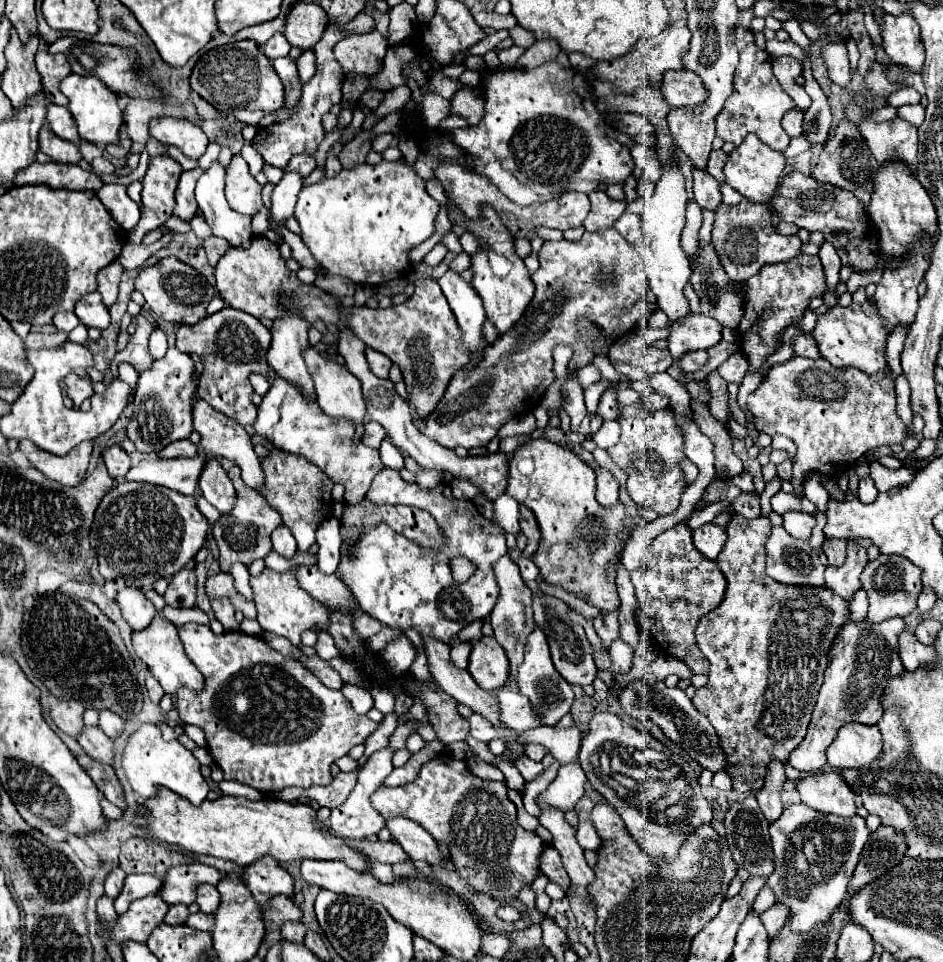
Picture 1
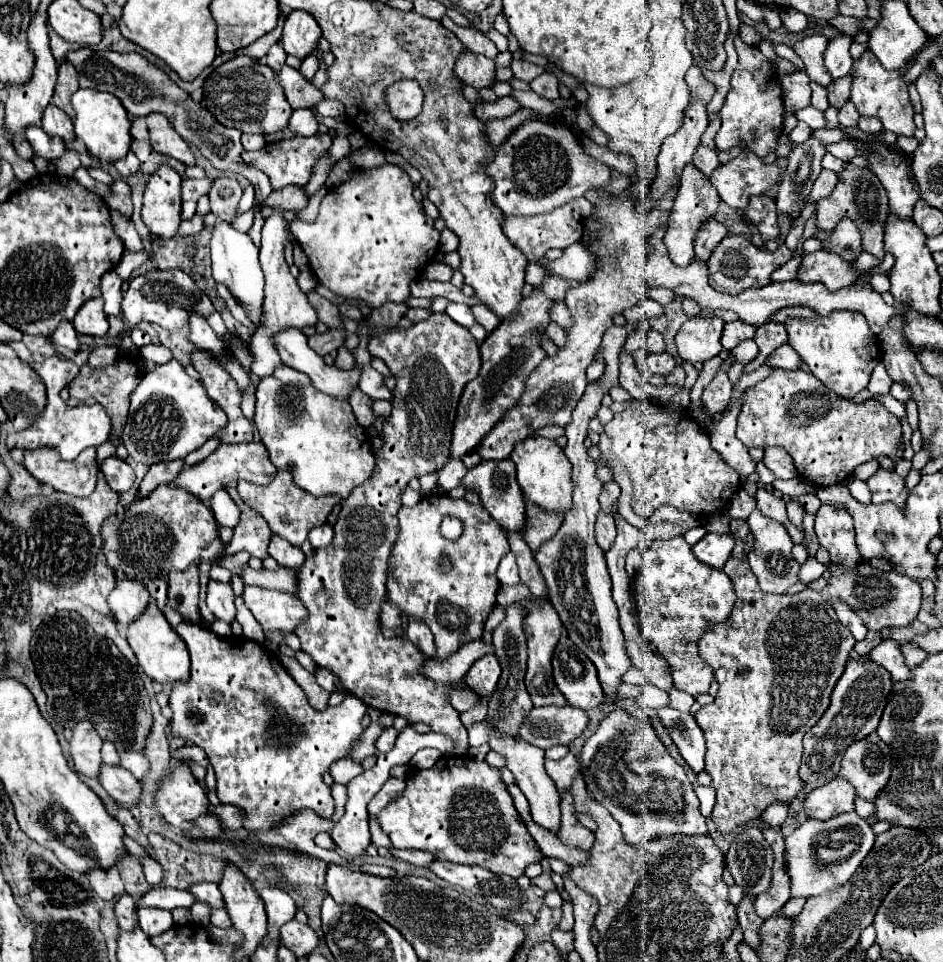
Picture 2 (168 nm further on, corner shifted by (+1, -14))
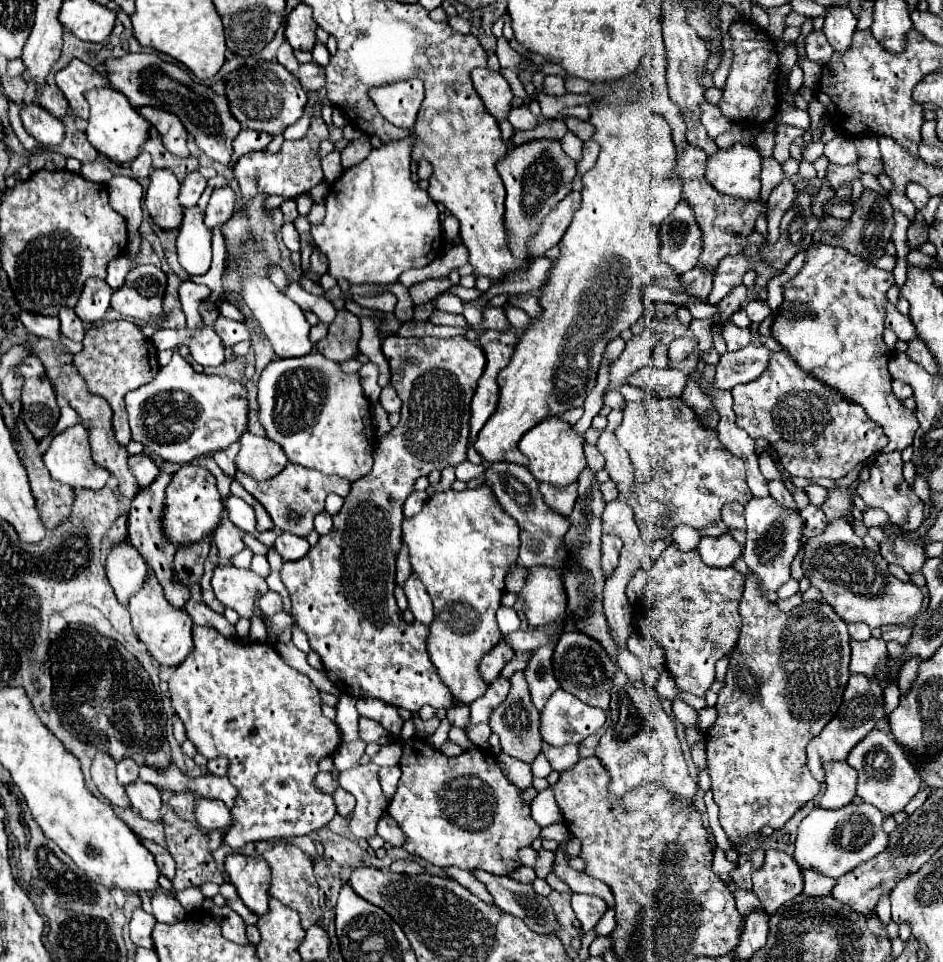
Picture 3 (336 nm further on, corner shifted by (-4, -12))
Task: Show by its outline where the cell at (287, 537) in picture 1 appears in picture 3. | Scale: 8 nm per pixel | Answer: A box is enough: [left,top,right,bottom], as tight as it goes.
[274,533,310,561]

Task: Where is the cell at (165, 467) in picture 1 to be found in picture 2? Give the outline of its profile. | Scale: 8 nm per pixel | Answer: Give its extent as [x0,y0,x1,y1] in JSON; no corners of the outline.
[171,443,277,501]

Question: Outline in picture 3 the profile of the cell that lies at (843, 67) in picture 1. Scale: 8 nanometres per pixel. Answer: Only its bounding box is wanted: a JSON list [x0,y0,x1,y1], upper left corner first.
[824,7,856,53]

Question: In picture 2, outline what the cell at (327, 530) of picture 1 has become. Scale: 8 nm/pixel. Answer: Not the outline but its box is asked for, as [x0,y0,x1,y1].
[309,523,333,547]

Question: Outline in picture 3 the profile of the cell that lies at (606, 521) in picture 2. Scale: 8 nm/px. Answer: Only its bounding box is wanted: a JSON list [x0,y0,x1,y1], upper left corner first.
[602,535,622,575]

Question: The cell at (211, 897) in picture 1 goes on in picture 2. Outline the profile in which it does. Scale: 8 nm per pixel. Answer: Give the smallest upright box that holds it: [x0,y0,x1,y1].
[211,909,229,929]

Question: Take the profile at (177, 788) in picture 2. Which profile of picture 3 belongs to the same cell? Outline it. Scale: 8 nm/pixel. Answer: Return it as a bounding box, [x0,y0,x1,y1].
[194,797,230,831]

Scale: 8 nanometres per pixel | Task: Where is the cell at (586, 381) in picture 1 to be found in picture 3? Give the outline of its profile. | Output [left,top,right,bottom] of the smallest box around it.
[602,337,625,363]

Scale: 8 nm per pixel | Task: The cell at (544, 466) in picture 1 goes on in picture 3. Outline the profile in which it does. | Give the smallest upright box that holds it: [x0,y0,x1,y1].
[518,417,586,487]

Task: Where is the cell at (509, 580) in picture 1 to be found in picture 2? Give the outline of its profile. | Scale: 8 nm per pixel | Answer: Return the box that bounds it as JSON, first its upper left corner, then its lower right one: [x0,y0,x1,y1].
[487,605,533,735]

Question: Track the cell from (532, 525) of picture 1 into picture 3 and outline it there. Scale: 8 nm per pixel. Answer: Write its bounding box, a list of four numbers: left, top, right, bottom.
[540,483,576,517]

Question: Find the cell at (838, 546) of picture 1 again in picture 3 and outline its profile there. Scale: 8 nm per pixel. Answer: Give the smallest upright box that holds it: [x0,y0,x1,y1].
[768,479,798,513]

